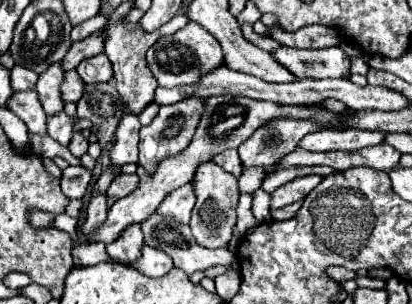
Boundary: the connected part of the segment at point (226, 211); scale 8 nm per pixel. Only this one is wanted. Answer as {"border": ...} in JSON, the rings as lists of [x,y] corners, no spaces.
{"border":[[[207,161],[207,163],[199,165],[199,173],[195,173],[193,183],[195,183],[195,193],[197,193],[197,203],[193,207],[193,215],[191,215],[191,223],[189,223],[193,237],[197,239],[199,245],[203,245],[207,249],[227,247],[227,243],[233,237],[233,227],[237,221],[235,205],[241,195],[239,187],[237,187],[237,179],[231,177],[231,173],[227,173],[213,161]]]}

